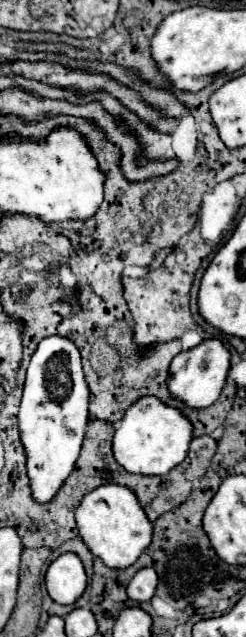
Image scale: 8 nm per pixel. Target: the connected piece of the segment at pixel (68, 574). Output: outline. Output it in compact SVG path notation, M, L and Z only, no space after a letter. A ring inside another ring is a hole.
M62 553L46 571L48 595L60 605L72 605L86 589L86 571L76 553Z

